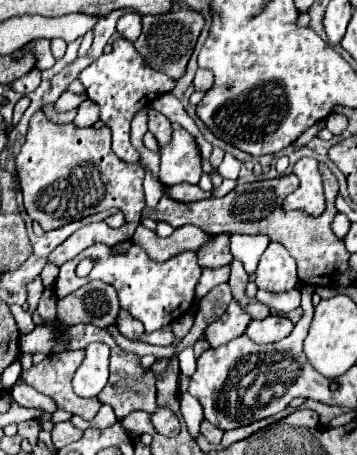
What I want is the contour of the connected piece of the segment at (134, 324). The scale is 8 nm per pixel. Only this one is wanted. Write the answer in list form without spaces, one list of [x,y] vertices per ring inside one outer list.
[[[122,309],[118,315],[118,331],[130,341],[136,341],[144,333],[144,325],[138,319],[134,319],[128,311]]]

